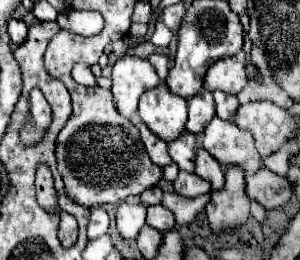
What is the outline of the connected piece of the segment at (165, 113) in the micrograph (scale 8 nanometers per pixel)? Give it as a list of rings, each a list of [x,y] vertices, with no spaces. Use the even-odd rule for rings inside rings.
[[[157,86],[157,90],[147,90],[139,100],[139,118],[143,124],[161,140],[177,140],[185,130],[187,100],[169,92],[169,88]]]

